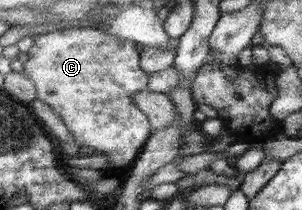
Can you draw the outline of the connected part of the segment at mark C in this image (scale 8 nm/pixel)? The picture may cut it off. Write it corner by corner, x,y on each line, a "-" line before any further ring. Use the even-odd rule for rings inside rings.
65,26
35,38
35,46
28,53
29,59
24,63
23,70
37,85
37,100
53,106
53,112
73,132
79,147
94,148
95,154
107,157
110,164
108,172
114,173
124,166
130,166
153,131
148,118
133,104
133,98
130,98
134,92
147,88
148,84
148,75
139,65
140,54
135,50
135,42
119,40
90,26

